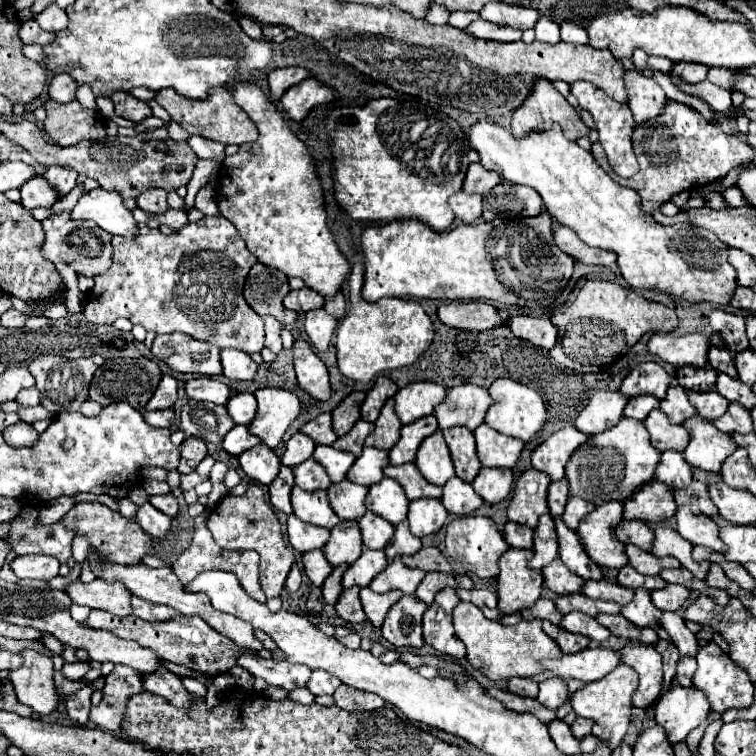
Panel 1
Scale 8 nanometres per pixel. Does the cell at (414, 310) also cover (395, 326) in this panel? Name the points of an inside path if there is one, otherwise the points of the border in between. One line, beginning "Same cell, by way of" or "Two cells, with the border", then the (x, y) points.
Same cell, by way of (402, 312)

